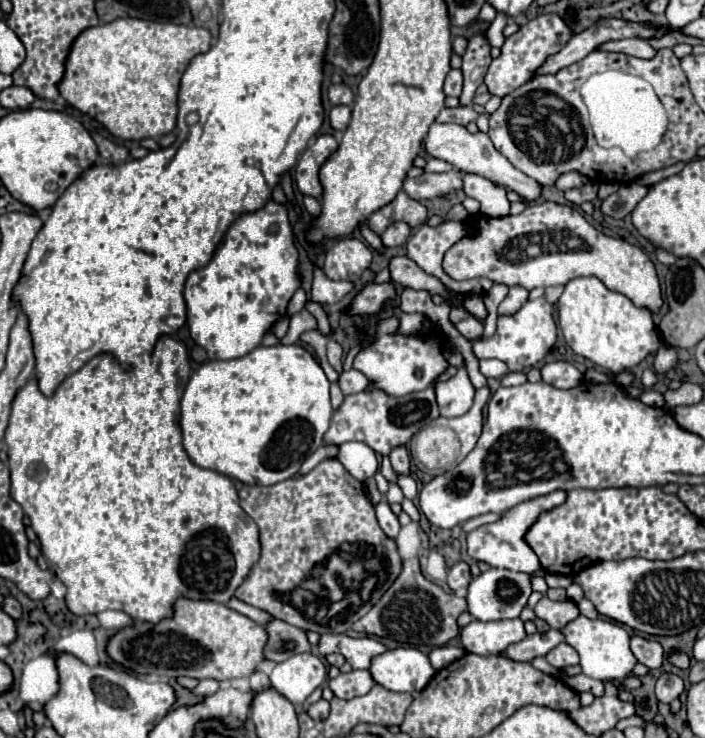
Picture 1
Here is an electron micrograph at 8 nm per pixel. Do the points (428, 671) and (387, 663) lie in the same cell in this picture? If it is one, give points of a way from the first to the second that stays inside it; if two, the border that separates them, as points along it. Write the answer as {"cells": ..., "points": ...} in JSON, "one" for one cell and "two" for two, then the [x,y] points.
{"cells":"one","points":[[405,661]]}

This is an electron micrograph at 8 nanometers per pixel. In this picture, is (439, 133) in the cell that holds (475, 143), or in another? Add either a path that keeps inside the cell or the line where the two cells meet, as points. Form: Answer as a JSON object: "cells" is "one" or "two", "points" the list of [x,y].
{"cells":"one","points":[[457,138]]}

